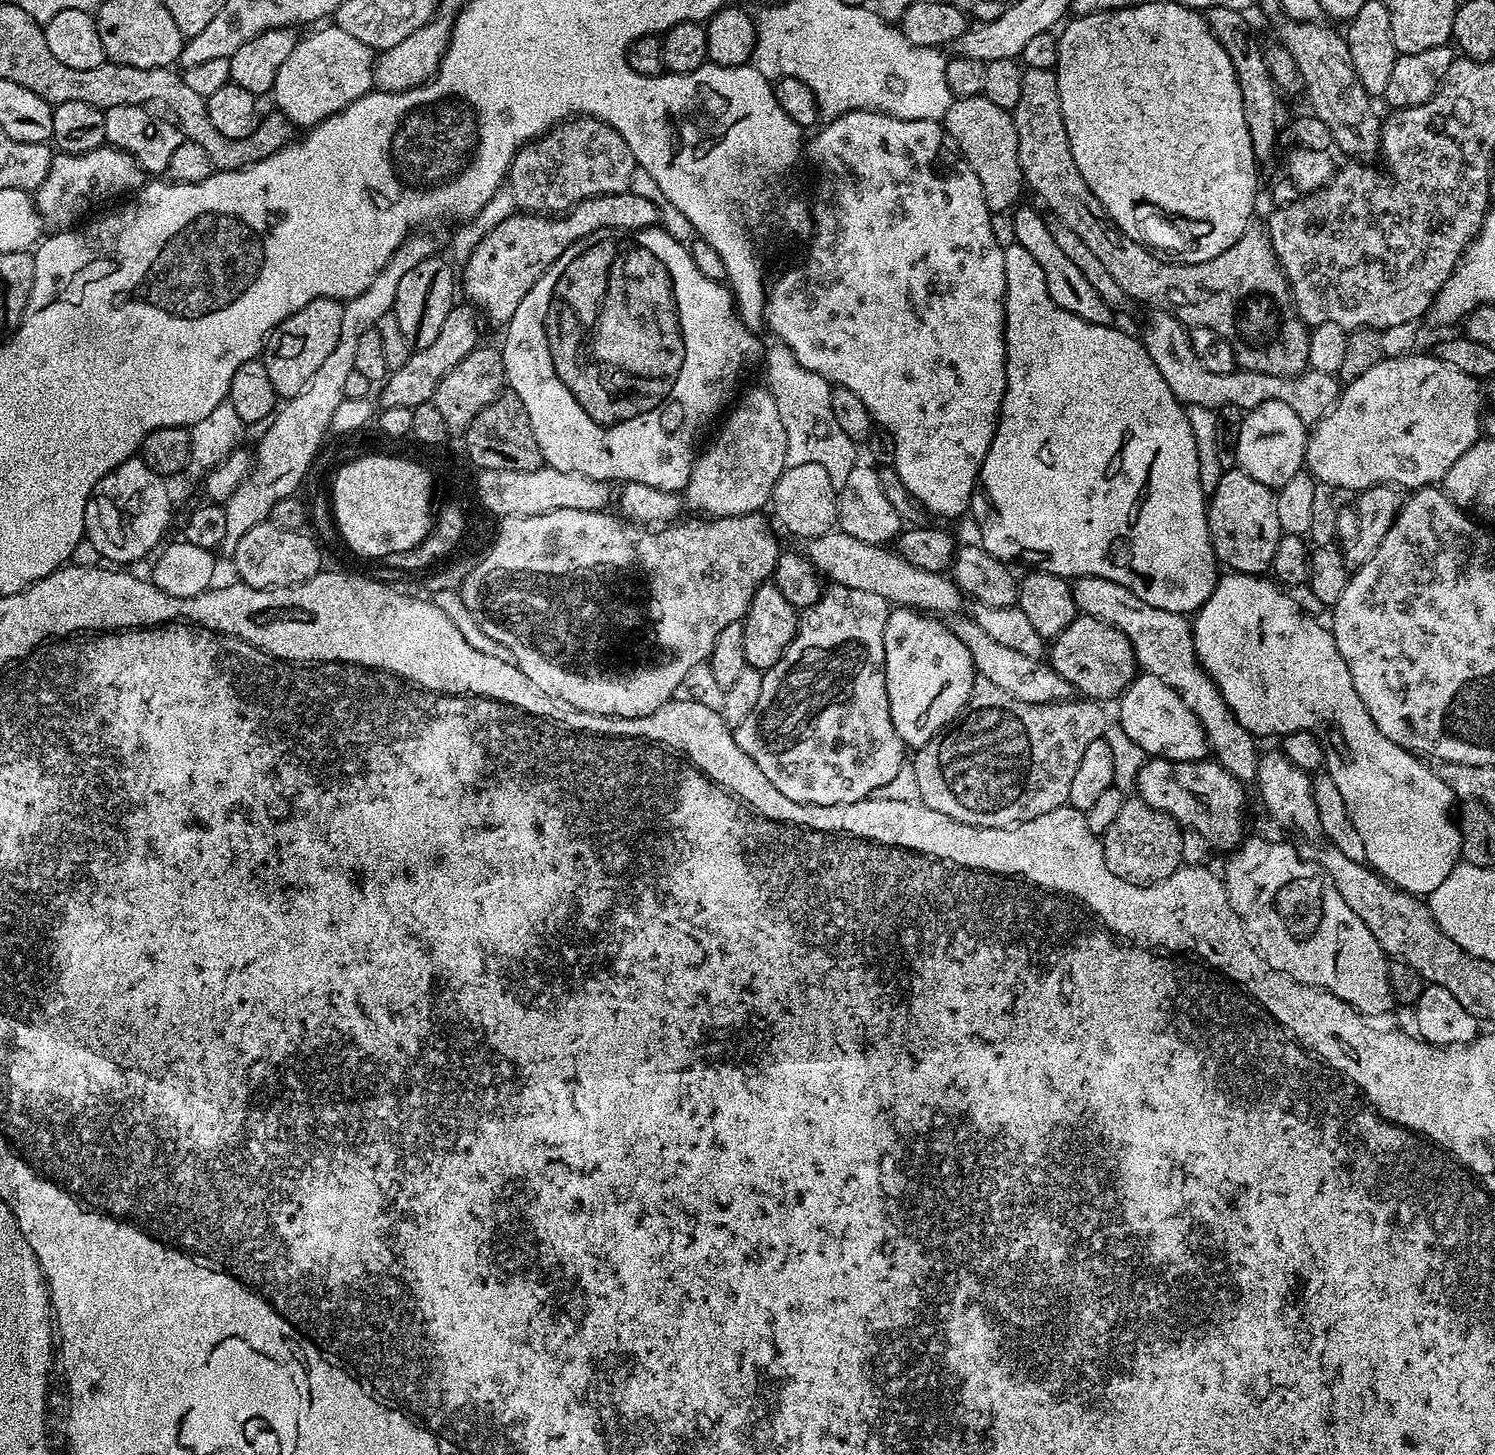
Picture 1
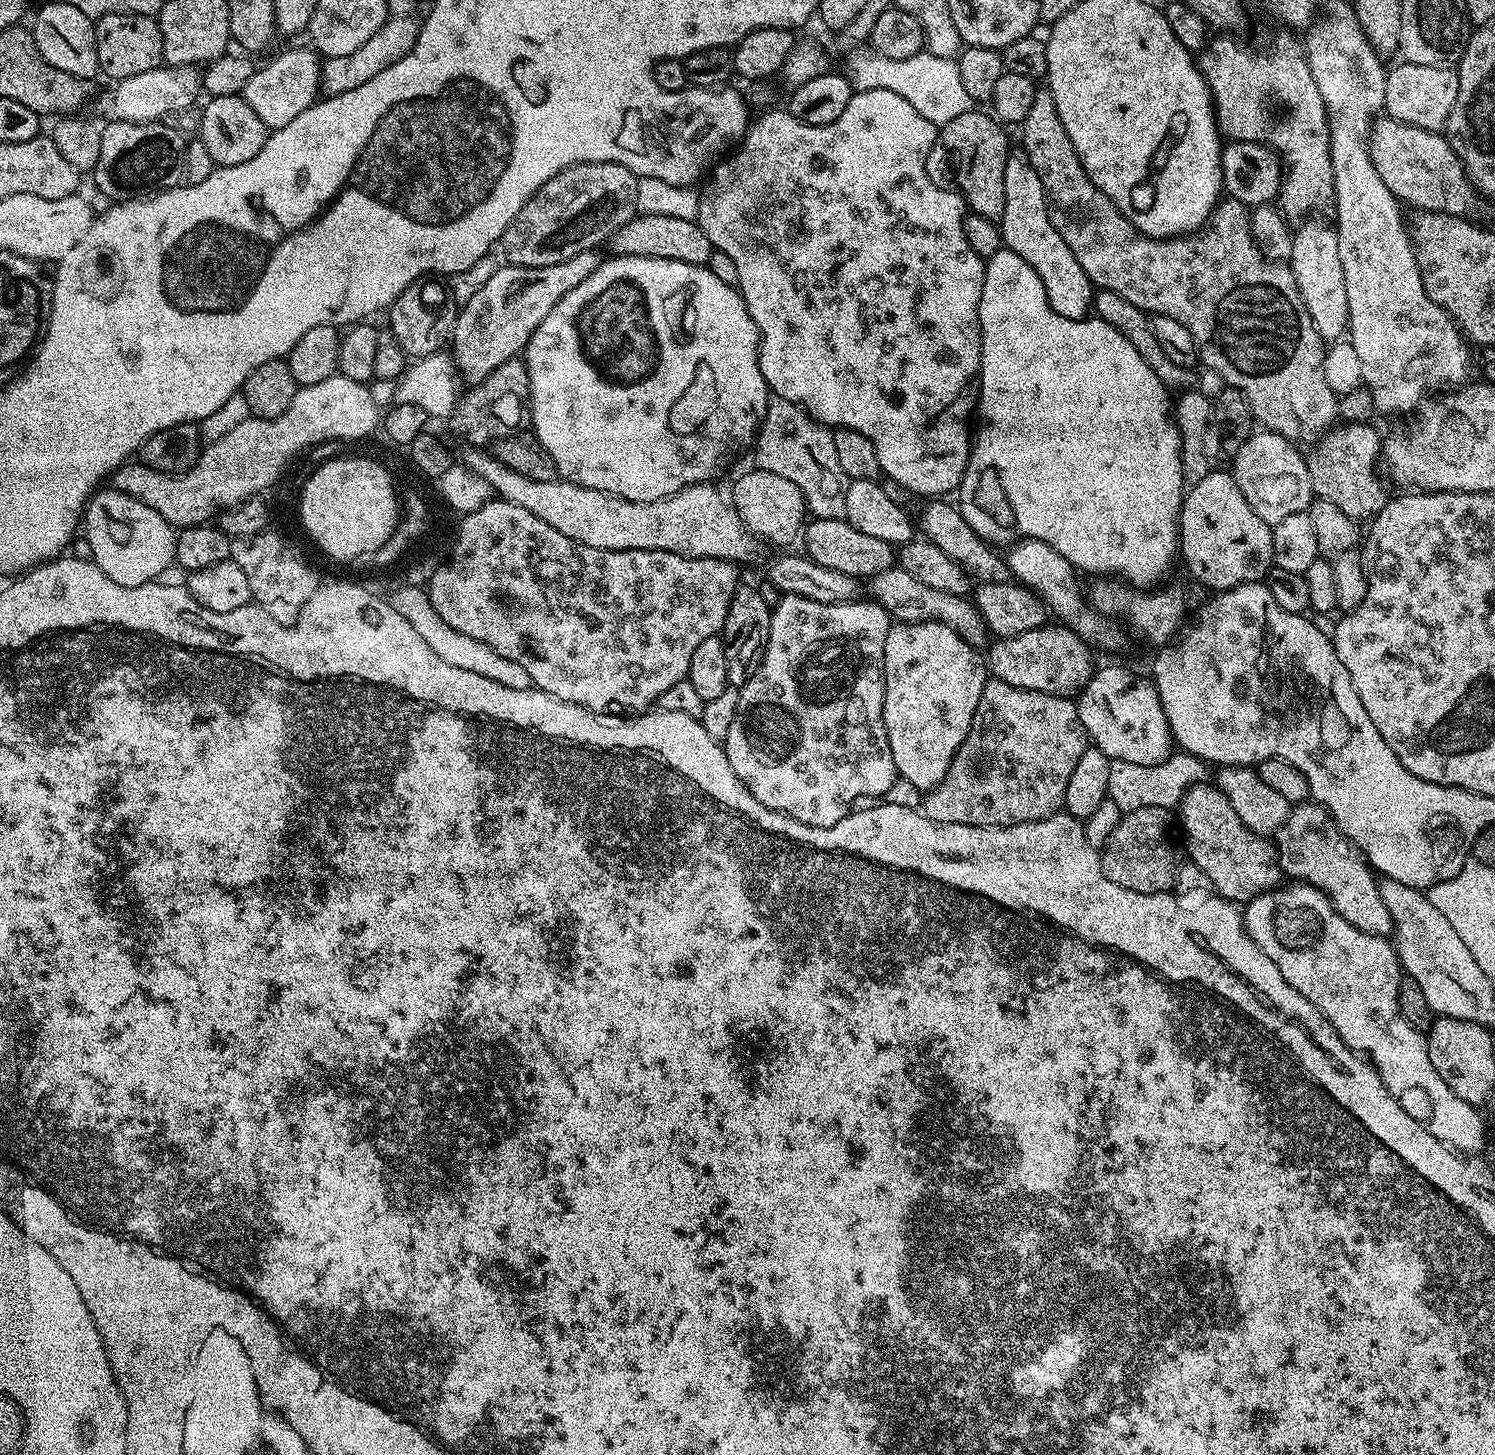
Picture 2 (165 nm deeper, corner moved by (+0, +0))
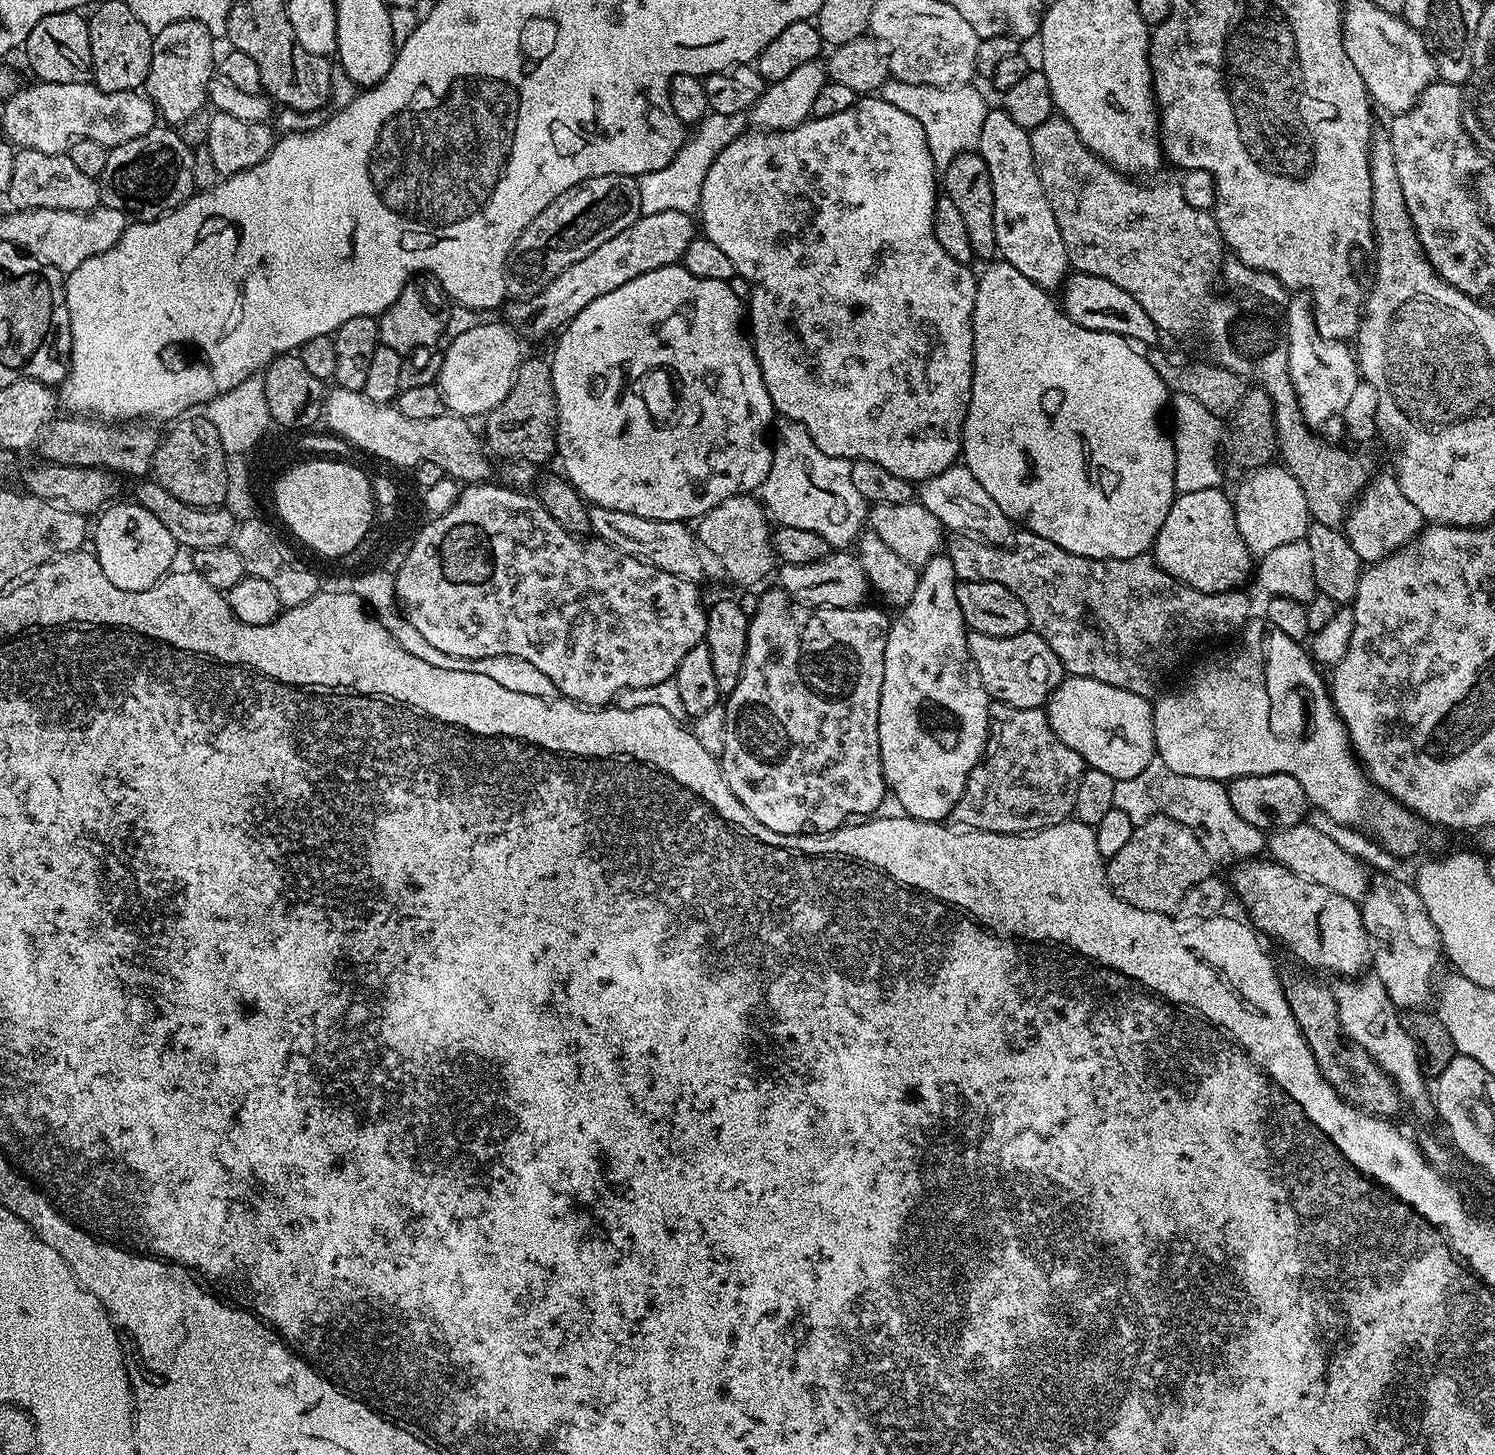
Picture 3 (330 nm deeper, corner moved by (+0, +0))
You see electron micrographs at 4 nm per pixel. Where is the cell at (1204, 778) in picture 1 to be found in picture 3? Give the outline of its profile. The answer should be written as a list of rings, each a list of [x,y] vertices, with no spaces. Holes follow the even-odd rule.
[[[1271,858],[1241,859],[1233,868],[1231,891],[1244,903],[1257,933],[1265,932],[1270,939],[1281,940],[1302,963],[1337,972],[1340,978],[1359,977],[1371,965],[1374,945],[1368,939],[1357,901],[1318,886],[1318,882],[1298,878],[1298,874]]]

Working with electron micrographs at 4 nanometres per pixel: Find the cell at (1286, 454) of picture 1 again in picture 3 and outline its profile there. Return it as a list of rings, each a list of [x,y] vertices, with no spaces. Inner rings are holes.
[[[1283,466],[1260,467],[1249,471],[1248,476],[1234,492],[1234,507],[1238,534],[1242,534],[1242,542],[1252,552],[1253,557],[1261,558],[1278,546],[1286,546],[1295,540],[1303,540],[1308,535],[1310,517],[1306,506],[1306,494],[1302,494],[1302,486],[1289,474]]]

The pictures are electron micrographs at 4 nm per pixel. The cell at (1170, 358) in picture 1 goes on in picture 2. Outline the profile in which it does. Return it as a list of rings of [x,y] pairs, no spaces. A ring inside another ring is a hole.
[[[1345,423],[1342,427],[1331,429],[1319,441],[1317,450],[1310,456],[1310,482],[1312,495],[1317,500],[1334,502],[1342,514],[1357,522],[1371,521],[1378,515],[1382,506],[1390,499],[1390,492],[1384,489],[1380,476],[1376,473],[1376,464],[1382,460],[1382,436],[1372,429],[1371,423]]]

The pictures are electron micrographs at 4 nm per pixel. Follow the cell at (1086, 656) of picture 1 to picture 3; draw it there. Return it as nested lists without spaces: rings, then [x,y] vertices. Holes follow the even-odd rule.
[[[1031,630],[1013,636],[991,636],[981,632],[969,631],[968,649],[970,658],[974,658],[974,666],[978,666],[978,674],[982,678],[982,686],[986,686],[989,697],[993,701],[1009,708],[1044,708],[1052,691],[1066,678],[1066,673],[1058,654],[1050,650],[1048,643]]]

